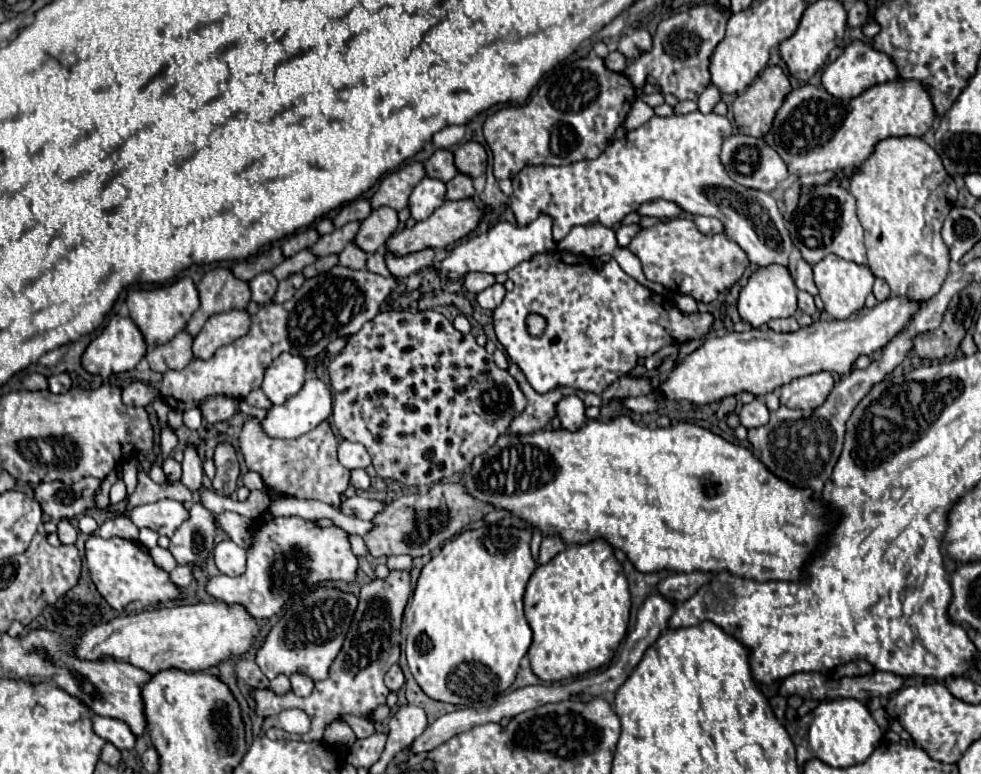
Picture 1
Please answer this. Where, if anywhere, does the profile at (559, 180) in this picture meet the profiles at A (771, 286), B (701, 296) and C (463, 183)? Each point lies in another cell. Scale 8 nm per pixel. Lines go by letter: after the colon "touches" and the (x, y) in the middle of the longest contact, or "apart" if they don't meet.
A: touches (774, 264)
B: touches (739, 246)
C: apart

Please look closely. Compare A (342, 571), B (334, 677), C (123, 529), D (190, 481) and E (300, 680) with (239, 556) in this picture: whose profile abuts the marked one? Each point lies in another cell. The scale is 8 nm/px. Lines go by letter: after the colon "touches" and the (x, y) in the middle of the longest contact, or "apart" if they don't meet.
A: touches (240, 574)
B: apart
C: apart
D: apart
E: apart

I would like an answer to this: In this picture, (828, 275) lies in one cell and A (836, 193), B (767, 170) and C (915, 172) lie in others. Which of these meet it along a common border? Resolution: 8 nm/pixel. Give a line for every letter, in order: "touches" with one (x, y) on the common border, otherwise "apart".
A: touches (841, 258)
B: apart
C: touches (870, 270)

